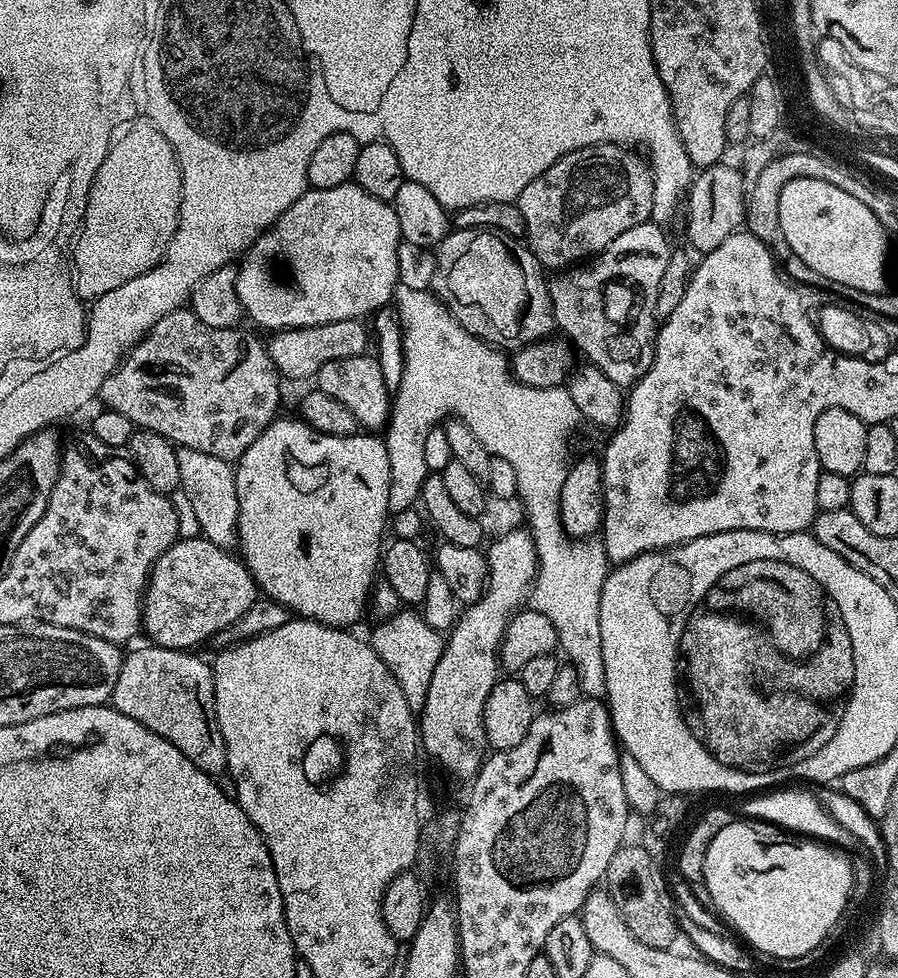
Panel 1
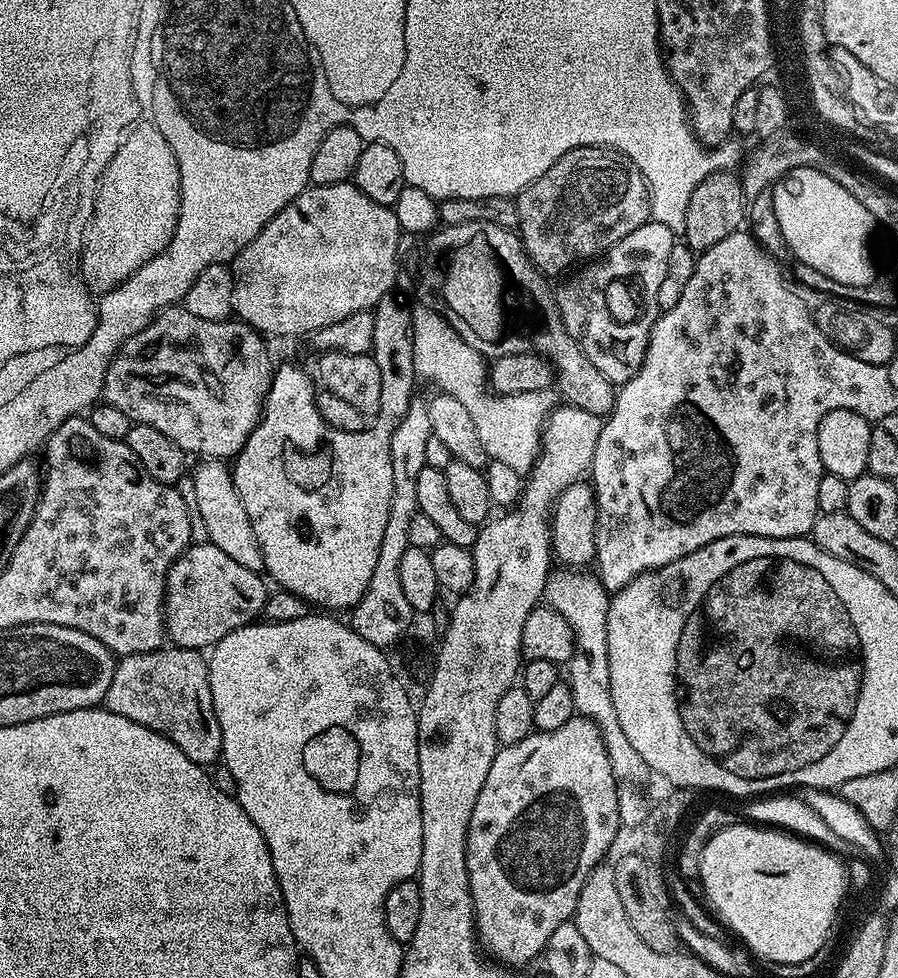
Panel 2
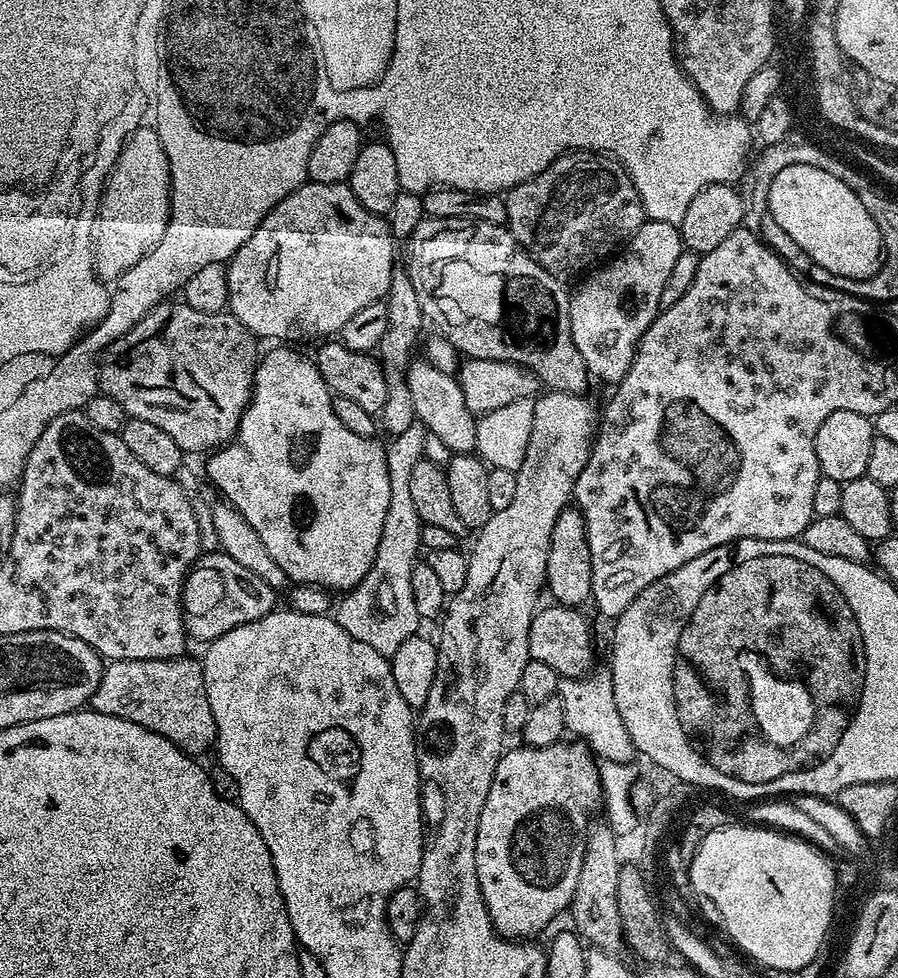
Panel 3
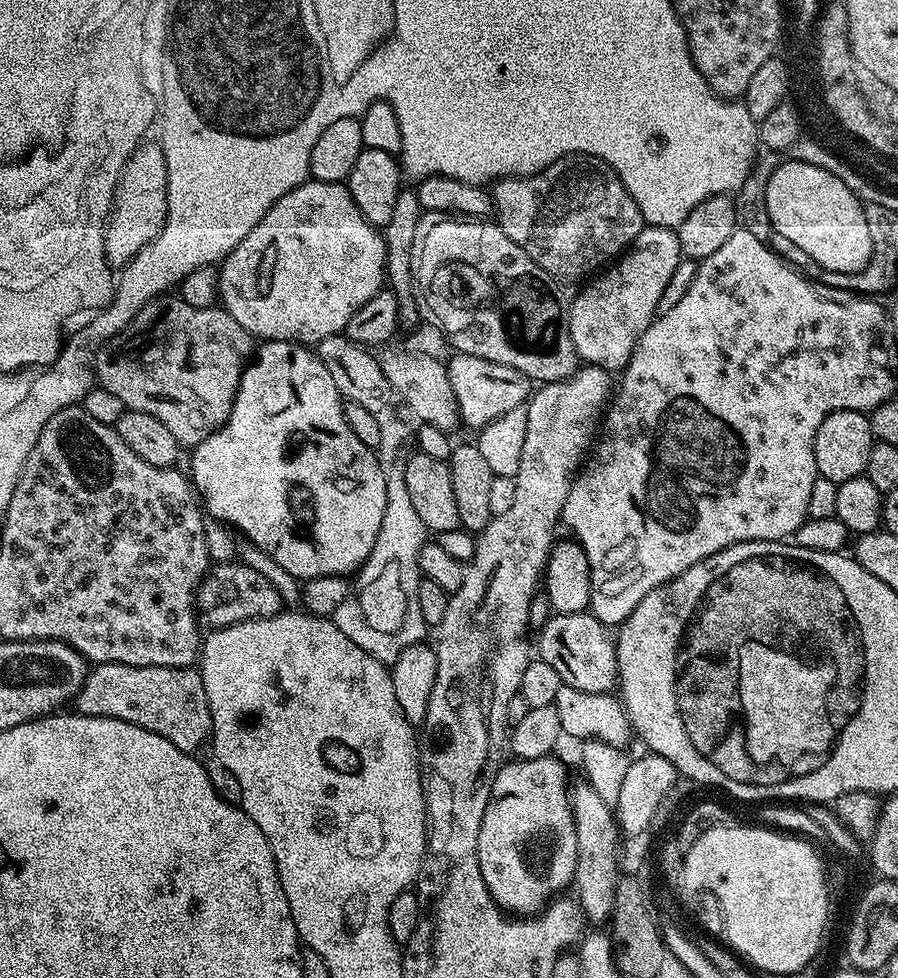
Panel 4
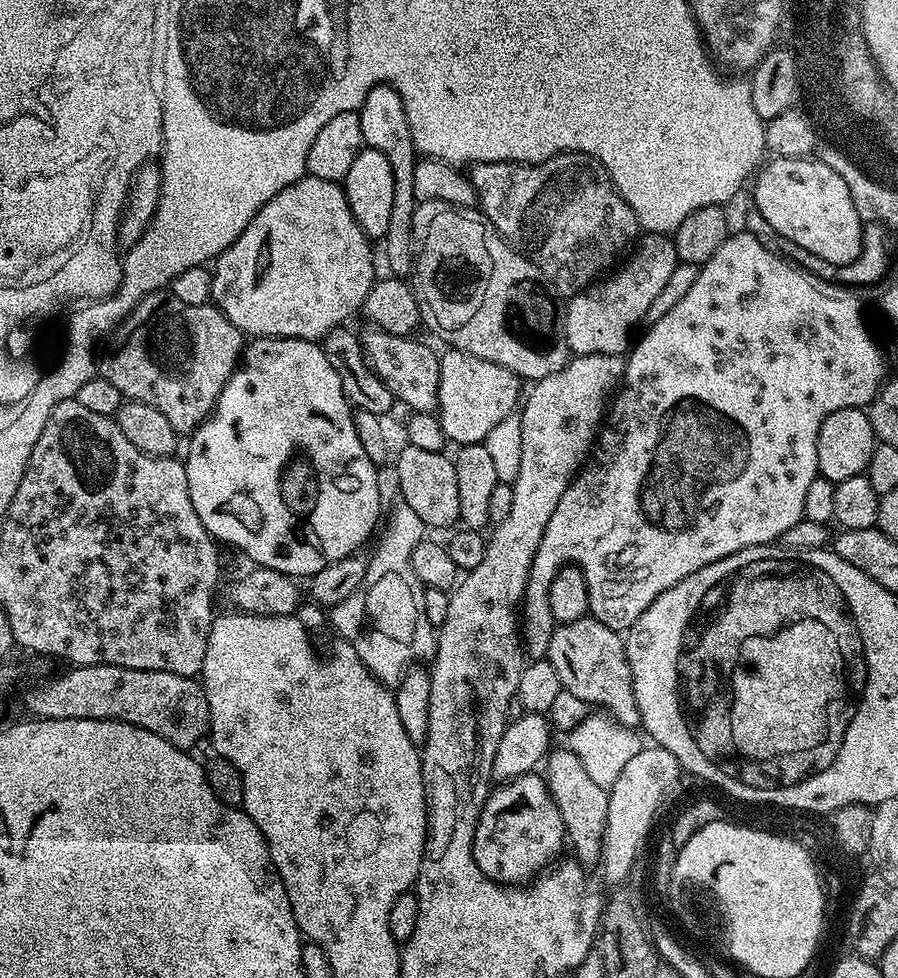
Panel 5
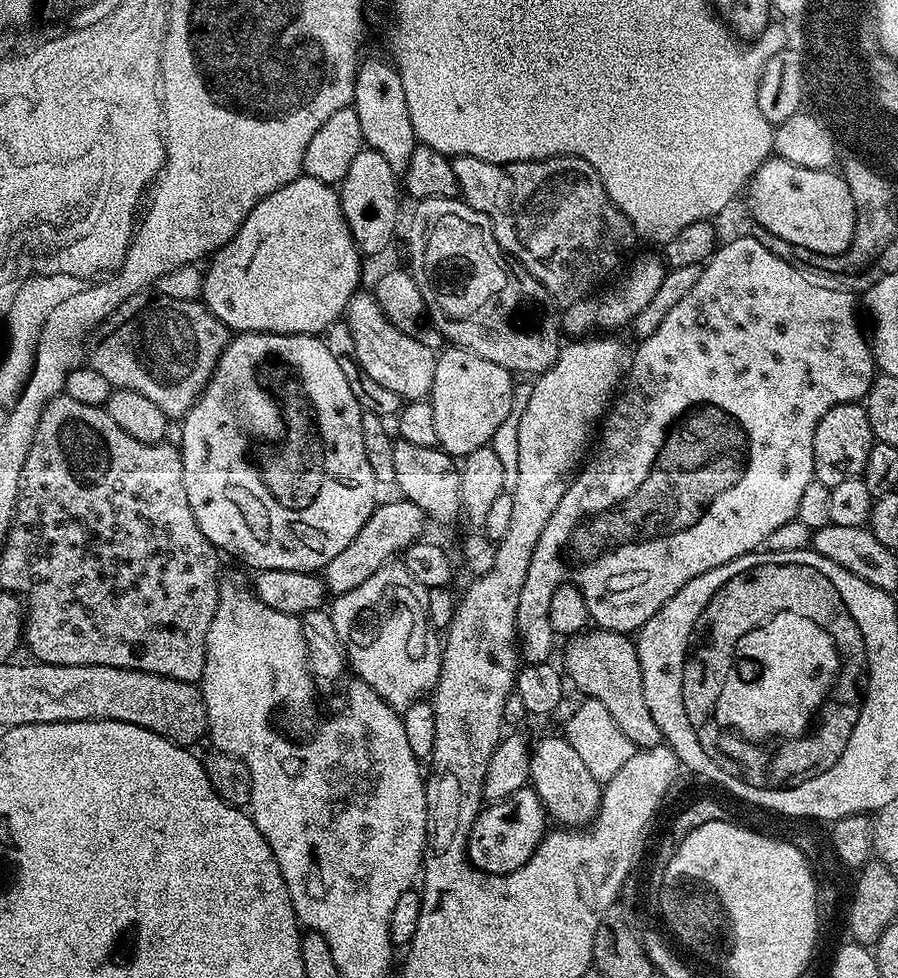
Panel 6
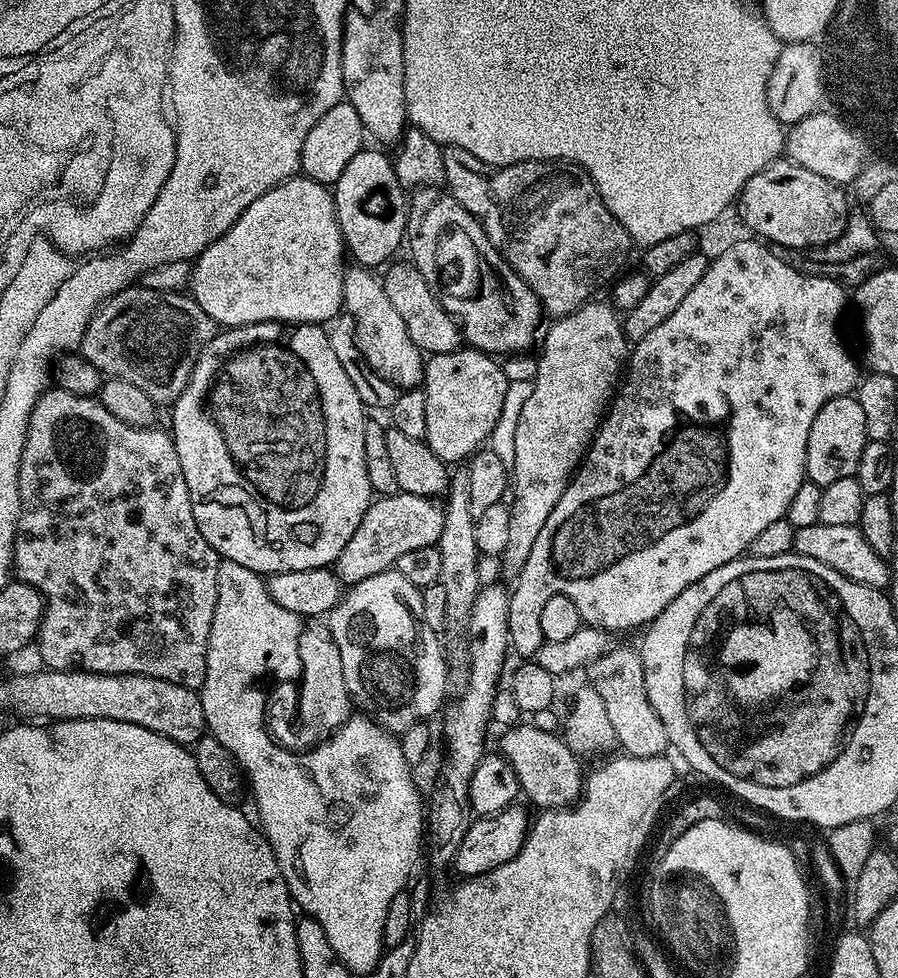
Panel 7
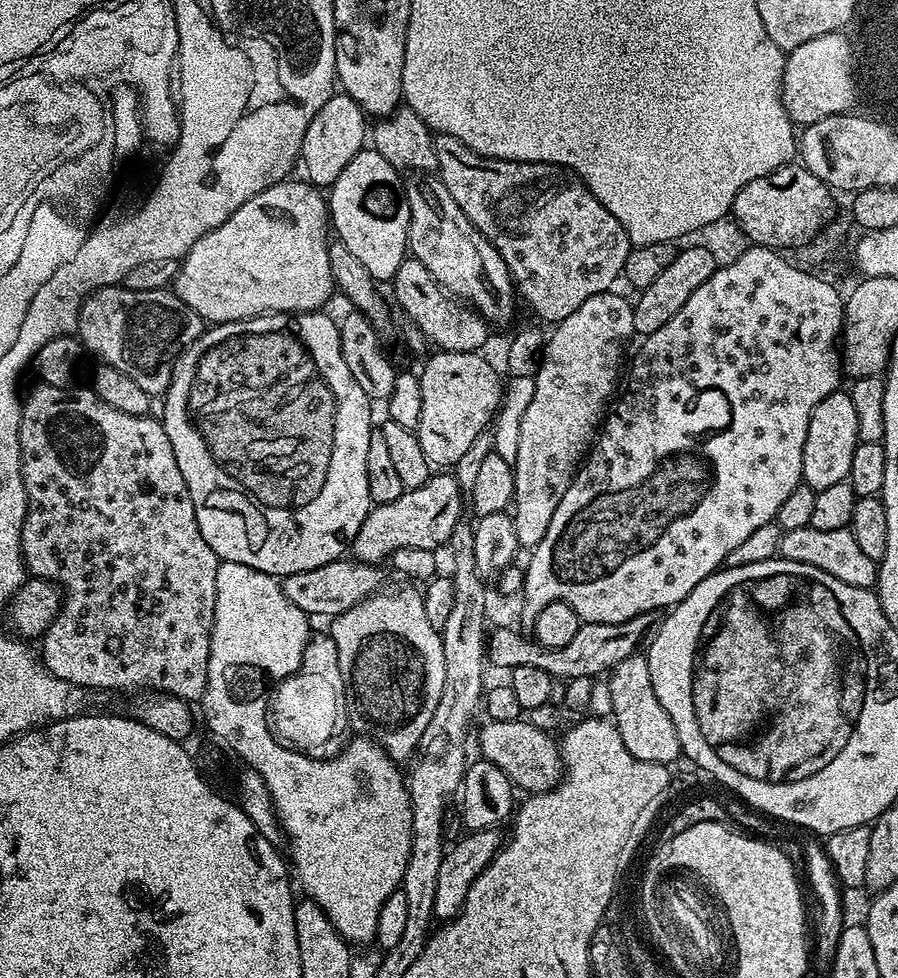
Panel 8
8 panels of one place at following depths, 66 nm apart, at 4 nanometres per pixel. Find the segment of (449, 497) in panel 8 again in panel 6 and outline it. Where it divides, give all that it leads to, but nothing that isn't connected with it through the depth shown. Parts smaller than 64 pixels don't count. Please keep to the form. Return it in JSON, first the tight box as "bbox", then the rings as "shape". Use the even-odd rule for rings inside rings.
{"bbox":[322,498,426,597],"shape":[[[403,498],[395,499],[389,504],[377,503],[370,518],[366,518],[366,526],[362,526],[358,538],[354,538],[354,542],[350,542],[350,546],[346,546],[346,550],[342,550],[336,557],[330,558],[330,562],[326,562],[326,566],[322,570],[322,579],[325,589],[333,597],[350,594],[350,590],[354,590],[354,586],[362,586],[362,582],[366,582],[366,578],[370,578],[370,574],[377,572],[383,564],[389,563],[393,558],[399,557],[404,549],[409,548],[411,544],[416,543],[425,535],[426,517],[424,512],[418,510],[418,506],[414,506],[414,502]]]}

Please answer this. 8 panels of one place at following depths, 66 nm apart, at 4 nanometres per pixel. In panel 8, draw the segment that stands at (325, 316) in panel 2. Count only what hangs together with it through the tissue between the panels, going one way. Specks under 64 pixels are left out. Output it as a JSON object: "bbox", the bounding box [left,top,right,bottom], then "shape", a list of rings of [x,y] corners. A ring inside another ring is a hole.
{"bbox":[174,179,334,324],"shape":[[[282,179],[276,184],[271,184],[266,190],[254,194],[254,198],[250,198],[250,202],[238,206],[238,210],[234,210],[234,214],[230,214],[230,218],[226,218],[226,222],[222,222],[222,226],[210,230],[210,234],[206,234],[202,238],[198,238],[198,242],[194,242],[194,246],[190,246],[188,253],[180,260],[180,269],[174,281],[176,297],[182,302],[186,302],[186,306],[190,306],[190,310],[197,312],[204,321],[212,324],[225,324],[226,322],[245,320],[255,316],[266,316],[270,312],[315,312],[323,309],[325,307],[324,303],[331,298],[332,292],[334,293],[334,281],[332,279],[332,267],[330,266],[330,254],[328,253],[330,243],[328,202],[325,193],[316,185],[309,184],[307,179],[292,179]]]}

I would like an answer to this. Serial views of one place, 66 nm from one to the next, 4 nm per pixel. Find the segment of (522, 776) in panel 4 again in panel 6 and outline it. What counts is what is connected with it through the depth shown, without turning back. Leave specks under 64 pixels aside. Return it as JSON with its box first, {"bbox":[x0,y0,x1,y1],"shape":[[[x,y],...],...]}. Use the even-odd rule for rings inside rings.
{"bbox":[468,786,550,874],"shape":[[[531,786],[514,790],[514,794],[489,803],[476,817],[468,835],[468,860],[483,872],[510,874],[532,857],[532,851],[546,835],[547,824],[550,820],[536,791]]]}

